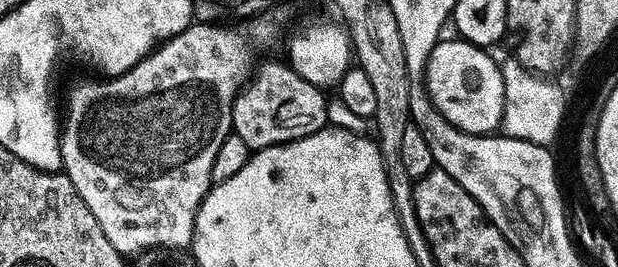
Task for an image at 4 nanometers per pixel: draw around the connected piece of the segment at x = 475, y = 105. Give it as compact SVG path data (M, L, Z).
M461 38L443 39L432 50L426 67L426 88L435 106L461 132L473 136L488 136L503 127L505 118L505 80L499 61L490 57L484 48L465 42Z

